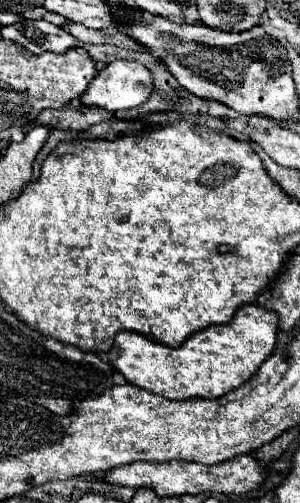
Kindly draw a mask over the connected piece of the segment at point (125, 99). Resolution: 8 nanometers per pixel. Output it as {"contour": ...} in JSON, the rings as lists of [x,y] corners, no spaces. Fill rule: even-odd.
{"contour":[[[115,60],[107,64],[89,84],[85,94],[81,94],[81,104],[83,106],[101,106],[105,110],[125,110],[125,108],[135,108],[141,106],[153,90],[151,84],[151,74],[145,70],[143,64],[133,62],[133,60]]]}

